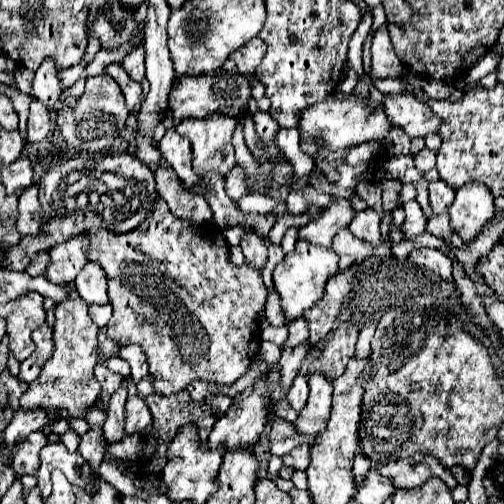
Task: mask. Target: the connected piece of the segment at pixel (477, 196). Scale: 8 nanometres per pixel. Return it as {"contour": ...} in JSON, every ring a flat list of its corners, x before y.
{"contour":[[469,182,457,190,455,202,449,208,451,228,465,244,473,242,485,224,493,218,495,206,493,196,479,182]]}

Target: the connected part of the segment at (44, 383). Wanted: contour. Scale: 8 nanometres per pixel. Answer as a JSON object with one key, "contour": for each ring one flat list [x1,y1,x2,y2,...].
{"contour":[[71,286,69,300,59,304,59,308,55,312,53,330,55,330,55,352,43,364,37,380,31,382,27,392,21,396,21,406,27,410,41,406,49,412,57,410,57,408,67,408,69,418,85,418,87,406,93,406,95,398,101,392,99,382,95,382,95,378,93,378,93,366,97,364,99,328,87,314,87,302,79,298,79,294,75,292,73,286]]}

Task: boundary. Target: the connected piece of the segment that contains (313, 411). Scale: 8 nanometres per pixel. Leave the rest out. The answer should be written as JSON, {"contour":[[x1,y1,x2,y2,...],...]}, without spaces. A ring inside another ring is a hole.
{"contour":[[325,376,309,378,309,400,295,420,297,434,319,434,327,426,327,416,331,408,331,382]]}

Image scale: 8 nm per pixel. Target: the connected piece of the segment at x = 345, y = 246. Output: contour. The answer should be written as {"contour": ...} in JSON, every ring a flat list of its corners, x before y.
{"contour":[[343,228,343,232,337,232,335,240,333,240,333,248,337,252,339,260,339,270,347,270,349,266,363,262,371,256,379,256,379,258,389,258,391,256,391,244,389,242,381,242,377,248,373,248,371,244,355,238,347,228]]}

